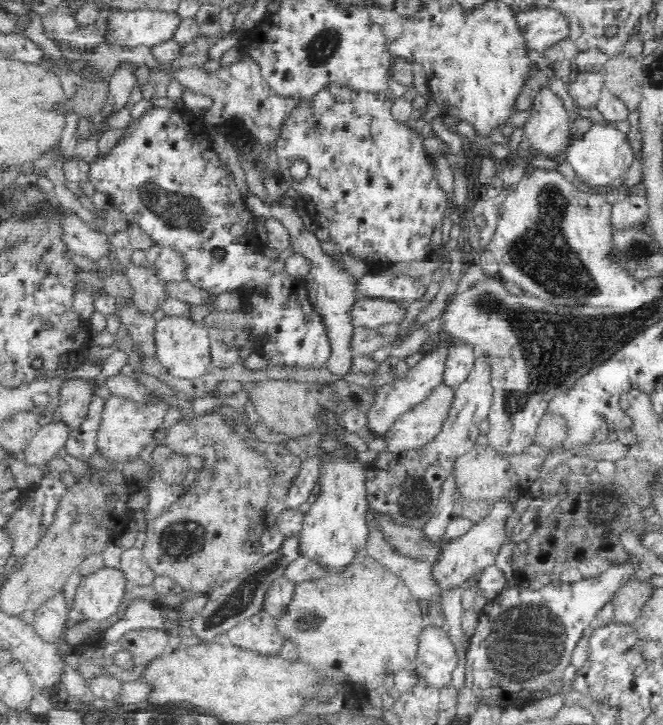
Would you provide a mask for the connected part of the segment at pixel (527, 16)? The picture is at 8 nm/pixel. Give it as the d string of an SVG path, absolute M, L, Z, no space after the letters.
M556 9L513 12L513 17L528 49L541 54L552 53L569 36L567 20Z

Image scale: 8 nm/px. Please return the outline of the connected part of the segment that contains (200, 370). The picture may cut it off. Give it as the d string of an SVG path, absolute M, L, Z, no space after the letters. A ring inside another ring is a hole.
M165 316L156 326L157 357L176 378L202 378L204 374L208 374L212 366L211 343L217 335L217 332L212 332L203 324L194 322L186 316Z

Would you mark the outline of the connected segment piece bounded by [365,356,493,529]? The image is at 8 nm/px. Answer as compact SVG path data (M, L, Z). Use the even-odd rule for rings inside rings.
M478 356L466 380L457 386L448 419L439 435L417 450L397 453L385 448L368 455L365 471L367 501L398 526L424 529L437 511L441 486L453 471L456 459L481 439L479 425L487 419L492 402L488 361Z

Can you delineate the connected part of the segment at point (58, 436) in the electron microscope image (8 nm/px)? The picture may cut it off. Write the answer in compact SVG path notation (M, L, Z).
M50 419L42 423L42 427L29 441L21 458L32 466L46 466L60 451L64 450L69 432L68 426L59 419Z

